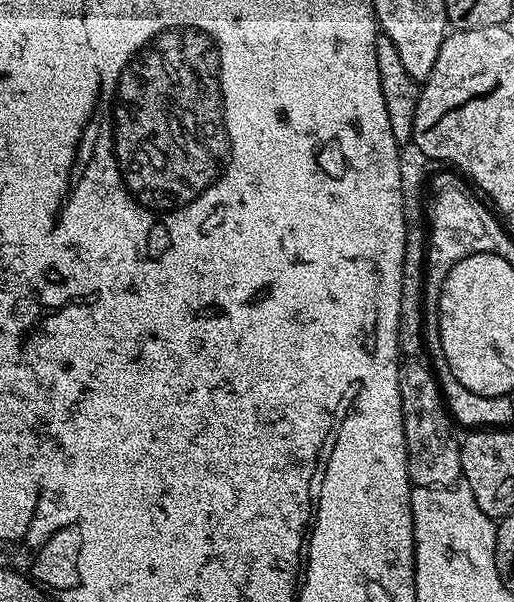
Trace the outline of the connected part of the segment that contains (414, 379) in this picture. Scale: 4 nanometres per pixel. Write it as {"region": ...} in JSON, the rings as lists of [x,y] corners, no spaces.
{"region":[[[405,361],[401,363],[399,373],[399,397],[403,409],[403,433],[407,445],[407,469],[409,481],[413,487],[451,487],[462,478],[461,473],[461,439],[457,435],[453,416],[445,405],[445,397],[437,377],[433,374],[430,364],[422,361]]]}

